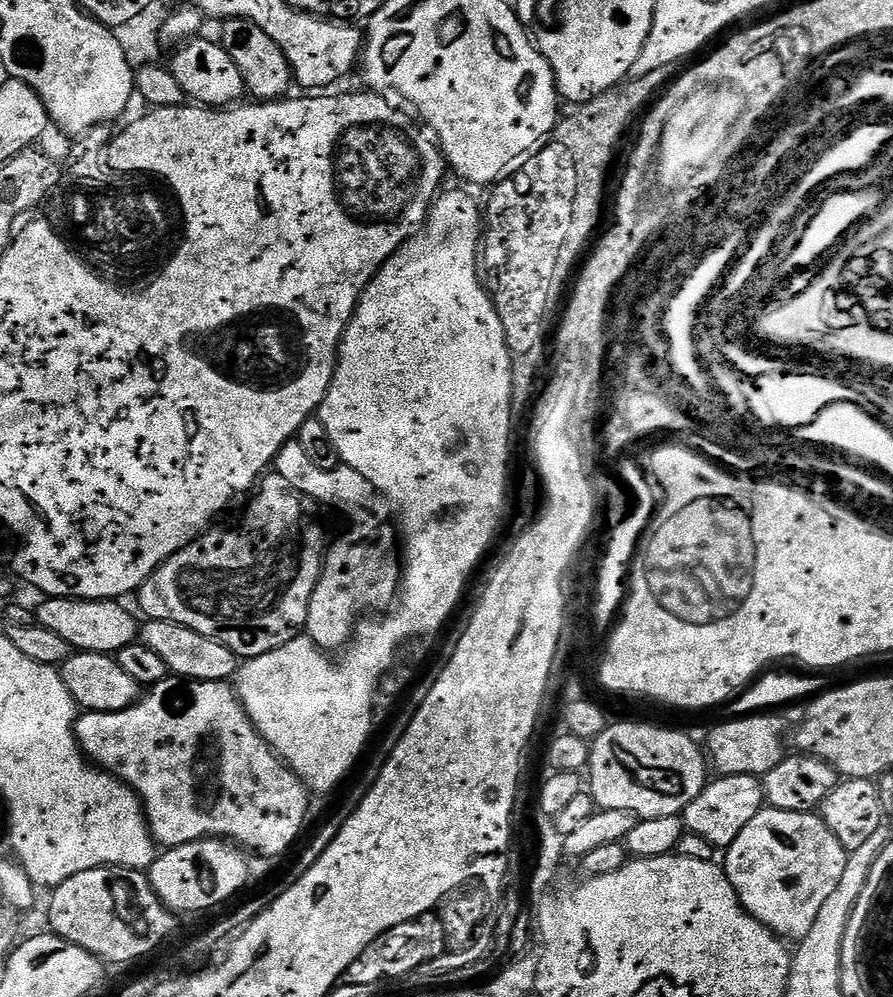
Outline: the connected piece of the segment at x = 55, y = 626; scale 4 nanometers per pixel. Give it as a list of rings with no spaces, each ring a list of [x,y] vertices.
[[[49,596],[41,601],[34,608],[35,623],[54,634],[62,634],[75,651],[115,654],[137,643],[138,623],[123,608],[123,603],[114,600],[73,600],[63,596]]]

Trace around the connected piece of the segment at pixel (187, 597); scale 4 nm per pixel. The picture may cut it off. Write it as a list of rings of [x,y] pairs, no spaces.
[[[268,474],[259,481],[251,500],[252,505],[245,510],[244,517],[233,528],[213,526],[208,531],[200,533],[193,544],[178,550],[178,554],[166,558],[166,562],[162,562],[162,566],[158,566],[154,570],[154,574],[150,574],[150,578],[146,578],[146,582],[140,587],[138,593],[140,608],[145,612],[145,617],[148,620],[165,620],[166,622],[174,622],[183,628],[194,630],[198,634],[210,637],[211,640],[222,642],[222,646],[229,648],[238,658],[270,654],[270,650],[278,650],[278,646],[286,646],[286,642],[290,642],[295,636],[301,635],[305,631],[306,618],[310,610],[310,598],[316,589],[316,583],[320,577],[320,570],[324,567],[326,555],[324,520],[320,517],[322,508],[311,496],[307,496],[305,492],[300,492],[294,486],[290,486],[290,482],[286,482],[286,478]]]

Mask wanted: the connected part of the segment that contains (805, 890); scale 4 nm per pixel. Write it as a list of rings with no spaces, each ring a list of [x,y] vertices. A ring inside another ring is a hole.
[[[765,806],[754,818],[754,822],[750,822],[723,853],[722,867],[730,886],[734,886],[738,894],[740,905],[754,919],[769,928],[773,936],[785,942],[799,942],[806,934],[810,934],[810,926],[814,926],[818,910],[822,910],[826,898],[830,898],[831,892],[838,886],[846,870],[848,853],[842,842],[830,834],[830,828],[815,811],[791,812]]]

